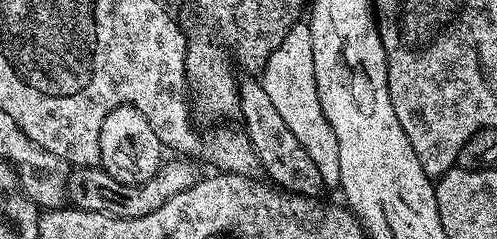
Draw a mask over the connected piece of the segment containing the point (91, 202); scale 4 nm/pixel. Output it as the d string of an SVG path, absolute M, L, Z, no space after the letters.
M171 157L159 168L157 174L149 177L149 181L137 185L125 185L99 167L77 167L67 177L67 197L70 206L80 211L96 211L122 219L133 217L149 217L149 213L161 209L169 197L177 197L177 193L185 193L197 185L201 178L200 164L190 157Z

